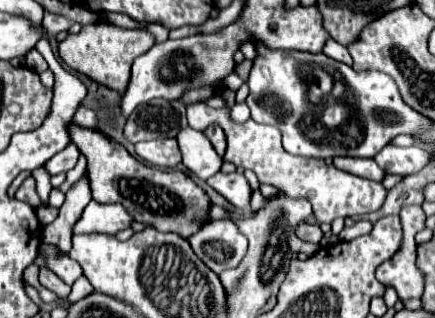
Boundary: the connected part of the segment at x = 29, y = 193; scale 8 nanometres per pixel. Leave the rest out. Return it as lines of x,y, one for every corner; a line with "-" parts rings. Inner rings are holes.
26,177
26,181
18,187
18,191
16,191
16,199
20,199
20,201
26,201
26,203
30,203
32,207
38,207
40,205
40,201
38,201
38,197
36,197
36,181
34,181
34,177

